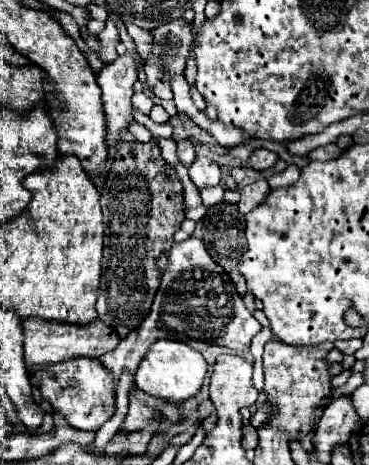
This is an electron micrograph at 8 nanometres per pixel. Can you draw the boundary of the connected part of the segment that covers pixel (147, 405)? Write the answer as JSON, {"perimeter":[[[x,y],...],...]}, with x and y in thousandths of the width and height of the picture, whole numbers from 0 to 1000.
{"perimeter":[[[363,832],[352,841],[352,875],[347,875],[347,892],[331,905],[320,927],[336,931],[363,931],[363,927],[390,927],[417,897],[439,897],[455,910],[482,910],[499,892],[488,884],[488,871],[472,871],[461,862],[428,858],[401,849],[396,841]]]}

